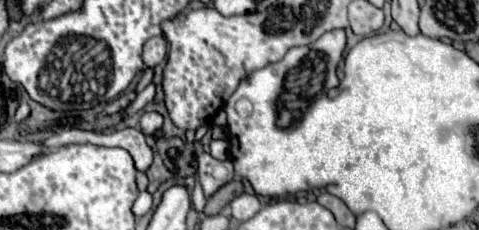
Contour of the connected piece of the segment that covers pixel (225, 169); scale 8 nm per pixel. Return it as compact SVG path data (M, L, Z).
M198 152L198 180L204 188L204 196L210 198L218 188L234 178L234 166L230 160L214 160L206 152Z

